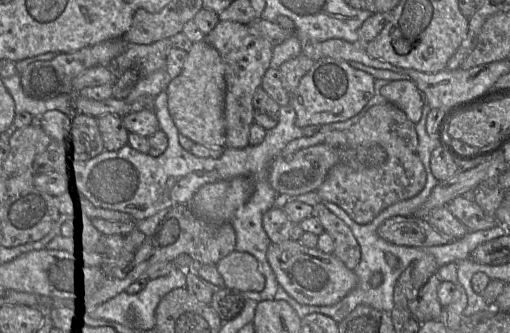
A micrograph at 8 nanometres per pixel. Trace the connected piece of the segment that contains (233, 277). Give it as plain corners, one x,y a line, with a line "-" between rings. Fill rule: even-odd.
234,250
215,265
224,280
224,286
230,290
262,291
265,287
266,280
258,261
250,253

